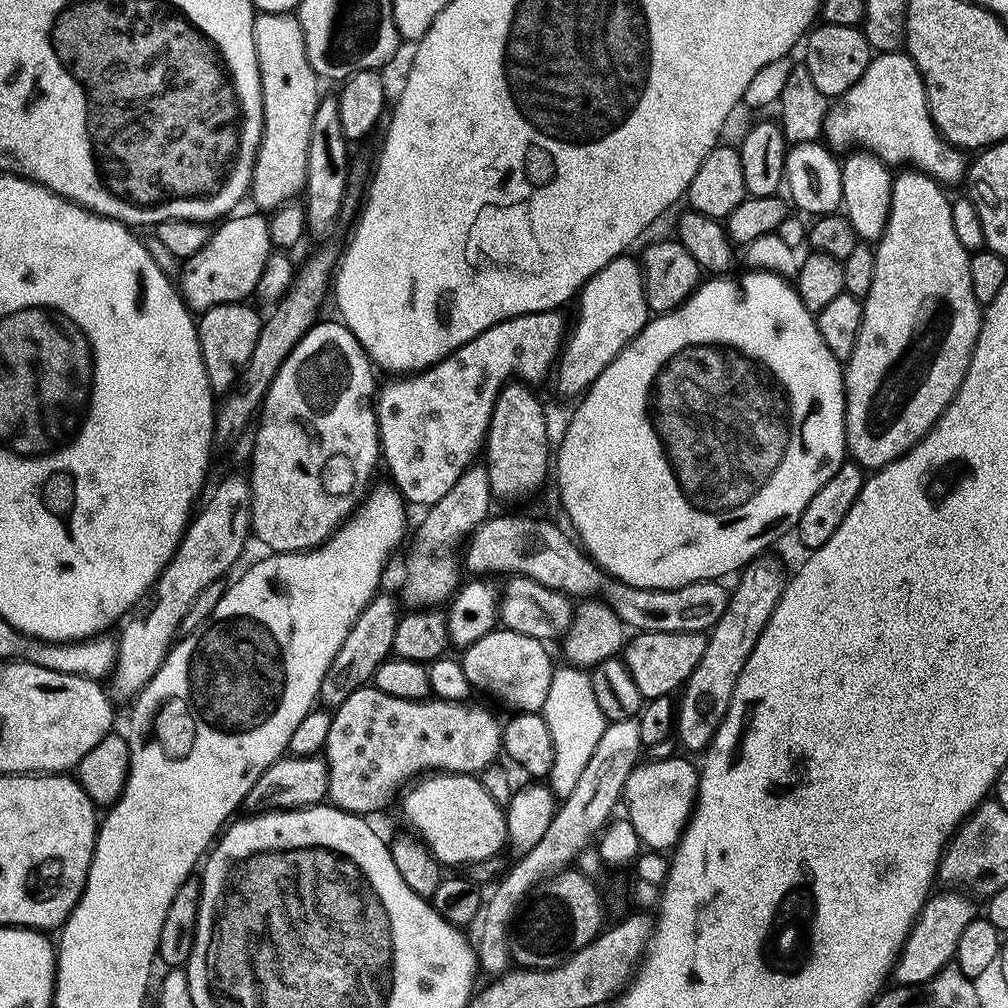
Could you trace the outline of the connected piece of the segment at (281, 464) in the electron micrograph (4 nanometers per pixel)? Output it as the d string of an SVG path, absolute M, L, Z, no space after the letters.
M321 319L312 325L307 333L301 337L286 362L276 371L274 382L270 382L268 393L264 395L264 402L258 412L260 425L256 428L256 441L252 444L252 476L250 475L250 487L252 490L252 530L251 535L256 536L273 553L277 552L306 552L309 548L317 548L323 544L353 512L367 496L370 485L373 483L372 471L376 464L381 463L382 453L380 451L380 427L376 421L376 397L378 395L377 373L374 365L368 359L367 352L354 338L354 334L339 319Z

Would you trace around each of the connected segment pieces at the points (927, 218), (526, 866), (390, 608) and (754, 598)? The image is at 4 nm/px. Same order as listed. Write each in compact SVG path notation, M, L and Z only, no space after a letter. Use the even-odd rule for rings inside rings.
M904 170L892 181L892 205L886 222L884 235L875 245L876 265L874 266L874 286L870 286L870 294L863 297L864 317L858 330L858 342L854 342L854 350L843 365L844 369L844 442L846 452L855 463L865 470L885 468L899 456L905 456L938 422L938 418L950 406L956 397L956 391L966 378L966 370L972 361L972 351L980 333L982 305L974 298L974 290L970 286L970 255L968 249L958 242L958 234L954 234L954 218L952 217L952 200L945 189L925 172Z
M614 720L605 723L602 738L598 738L598 746L594 746L594 754L590 754L590 762L586 762L578 782L572 793L559 801L554 818L542 834L538 846L524 856L519 857L500 877L498 883L487 893L478 917L480 924L480 941L475 941L476 962L481 973L488 978L503 976L512 964L512 955L508 949L508 937L512 925L525 903L526 897L541 880L557 873L573 863L572 859L588 844L588 839L595 837L608 823L612 812L621 803L626 786L626 778L636 768L642 756L640 742L640 721Z
M387 590L373 596L362 614L358 614L354 626L350 626L346 642L342 642L338 654L334 654L334 662L330 662L330 670L326 670L322 678L318 700L325 709L334 710L342 702L346 702L346 698L350 698L354 690L365 687L378 670L378 666L393 655L394 630L398 630L402 604L393 593L392 596Z
M768 555L755 556L744 565L739 573L740 581L737 582L736 589L731 589L722 618L718 618L716 625L707 633L706 650L702 650L698 666L694 666L690 678L679 693L674 736L681 749L689 748L700 754L711 744L734 698L738 674L742 674L742 666L746 666L754 646L758 646L758 638L762 630L766 630L780 596L784 593L784 564L778 557Z

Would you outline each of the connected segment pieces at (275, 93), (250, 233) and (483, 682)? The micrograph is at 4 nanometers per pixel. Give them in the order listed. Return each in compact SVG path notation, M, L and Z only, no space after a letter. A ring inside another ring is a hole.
M262 12L254 22L254 46L260 78L264 82L264 133L252 171L250 200L260 208L275 210L288 201L295 201L306 182L306 150L310 147L310 122L322 97L321 81L306 58L306 46L299 19L290 12Z
M240 215L217 223L211 229L206 246L202 246L202 250L198 250L198 254L189 260L183 261L178 291L193 313L199 314L207 308L223 304L238 304L255 293L262 268L274 247L268 233L269 221L264 216Z
M495 628L463 649L460 661L463 673L473 689L484 690L498 698L512 712L543 711L555 672L547 645L534 637L505 628Z

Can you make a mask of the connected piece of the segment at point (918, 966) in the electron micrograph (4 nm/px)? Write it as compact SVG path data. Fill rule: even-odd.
M937 891L924 901L920 915L916 917L912 929L908 931L906 942L900 947L900 954L894 965L894 980L896 976L897 985L921 984L934 978L934 974L938 974L938 970L942 970L947 964L953 963L958 942L961 941L966 926L978 916L978 911L971 904L973 901L963 891L940 891L944 892Z

